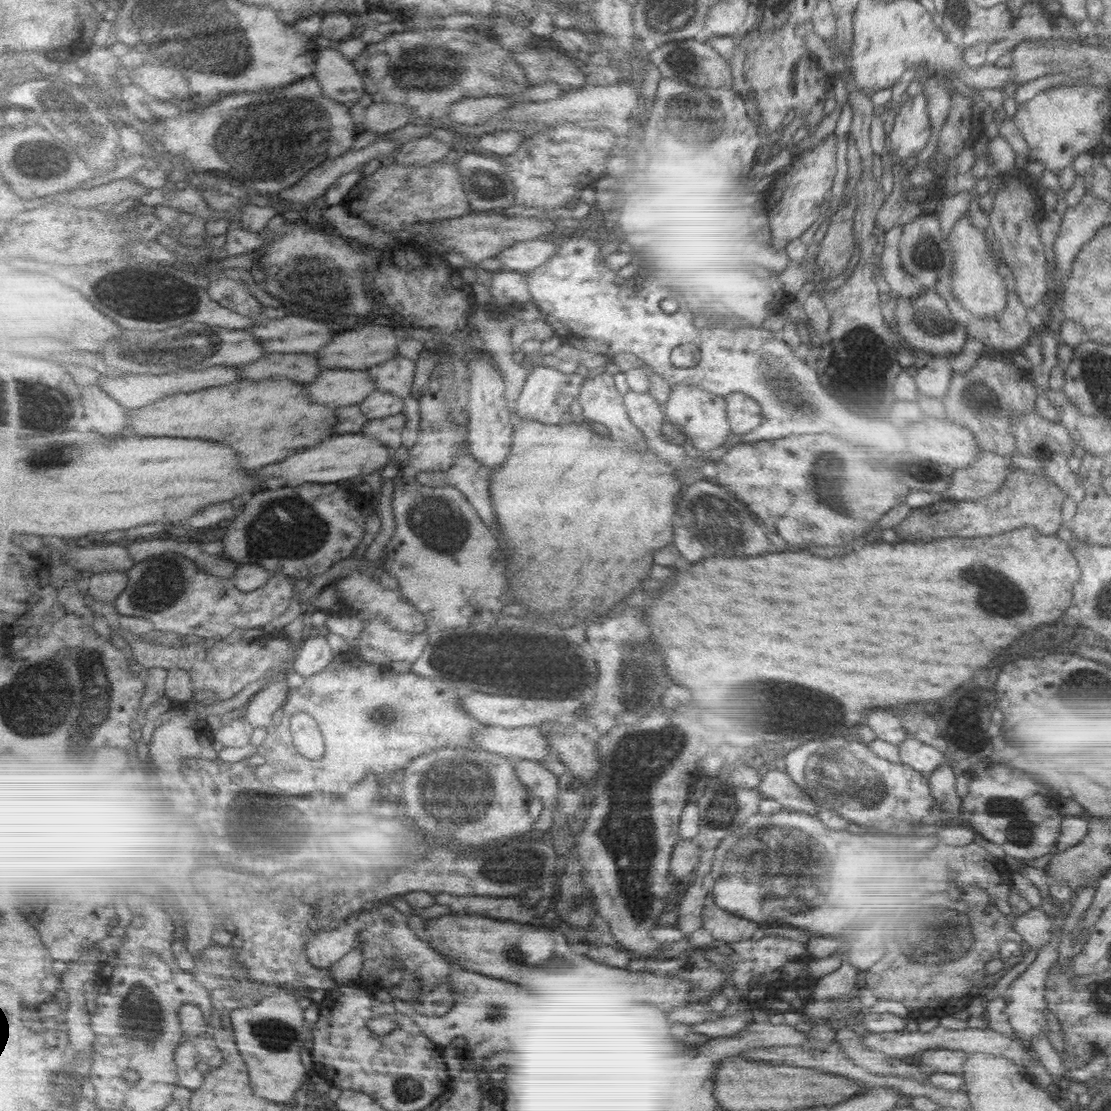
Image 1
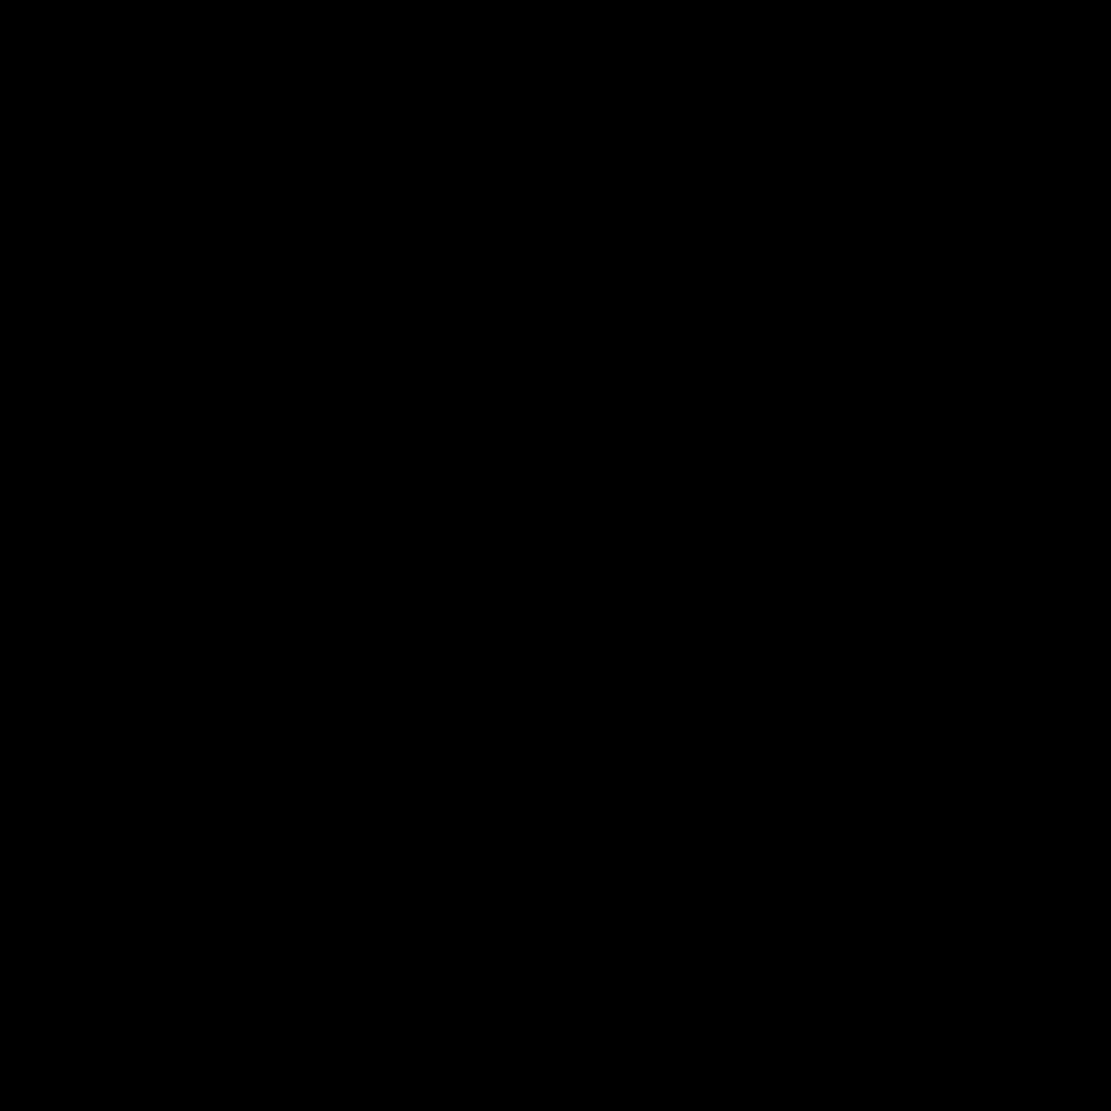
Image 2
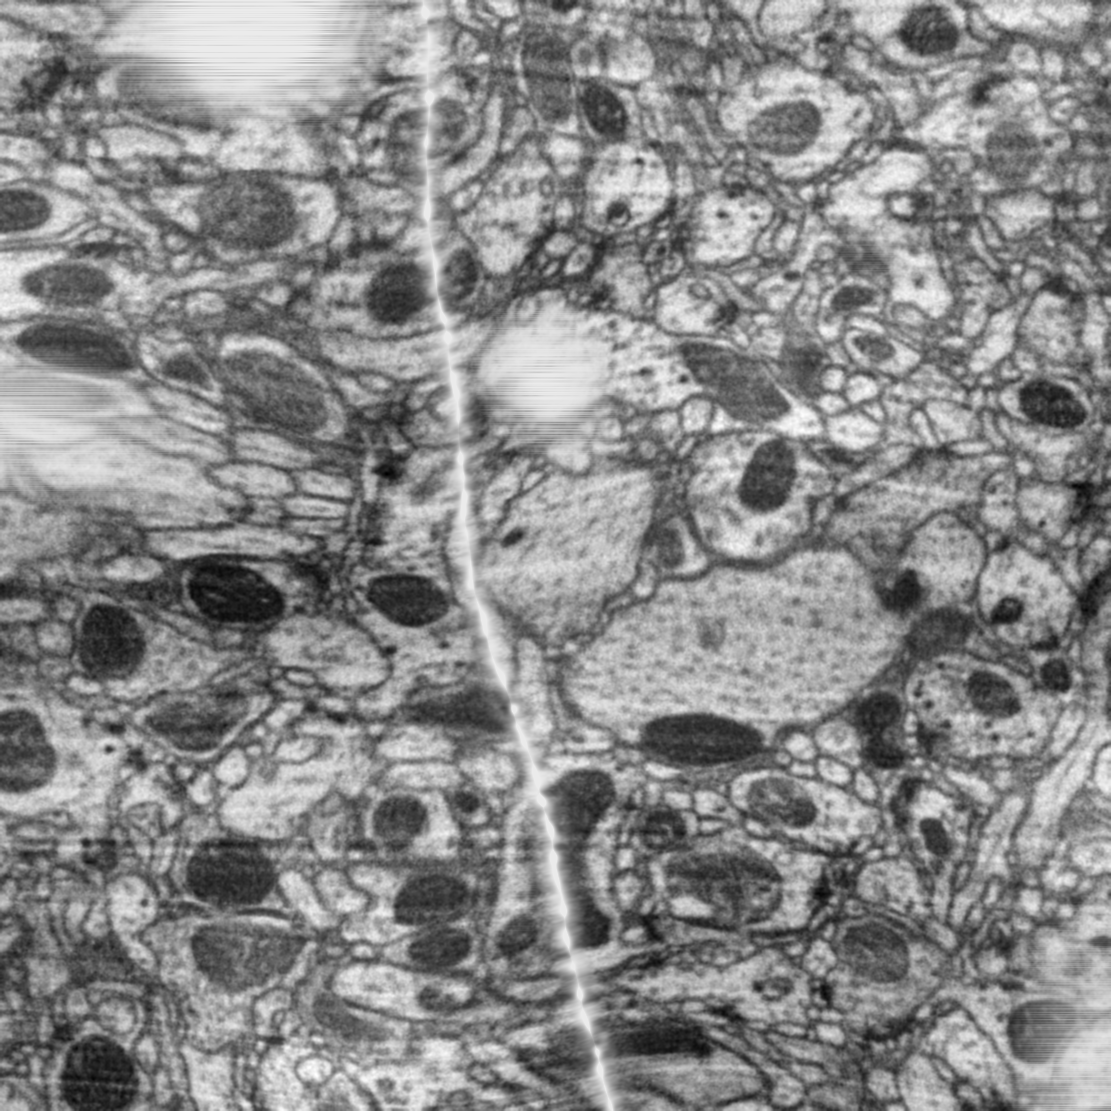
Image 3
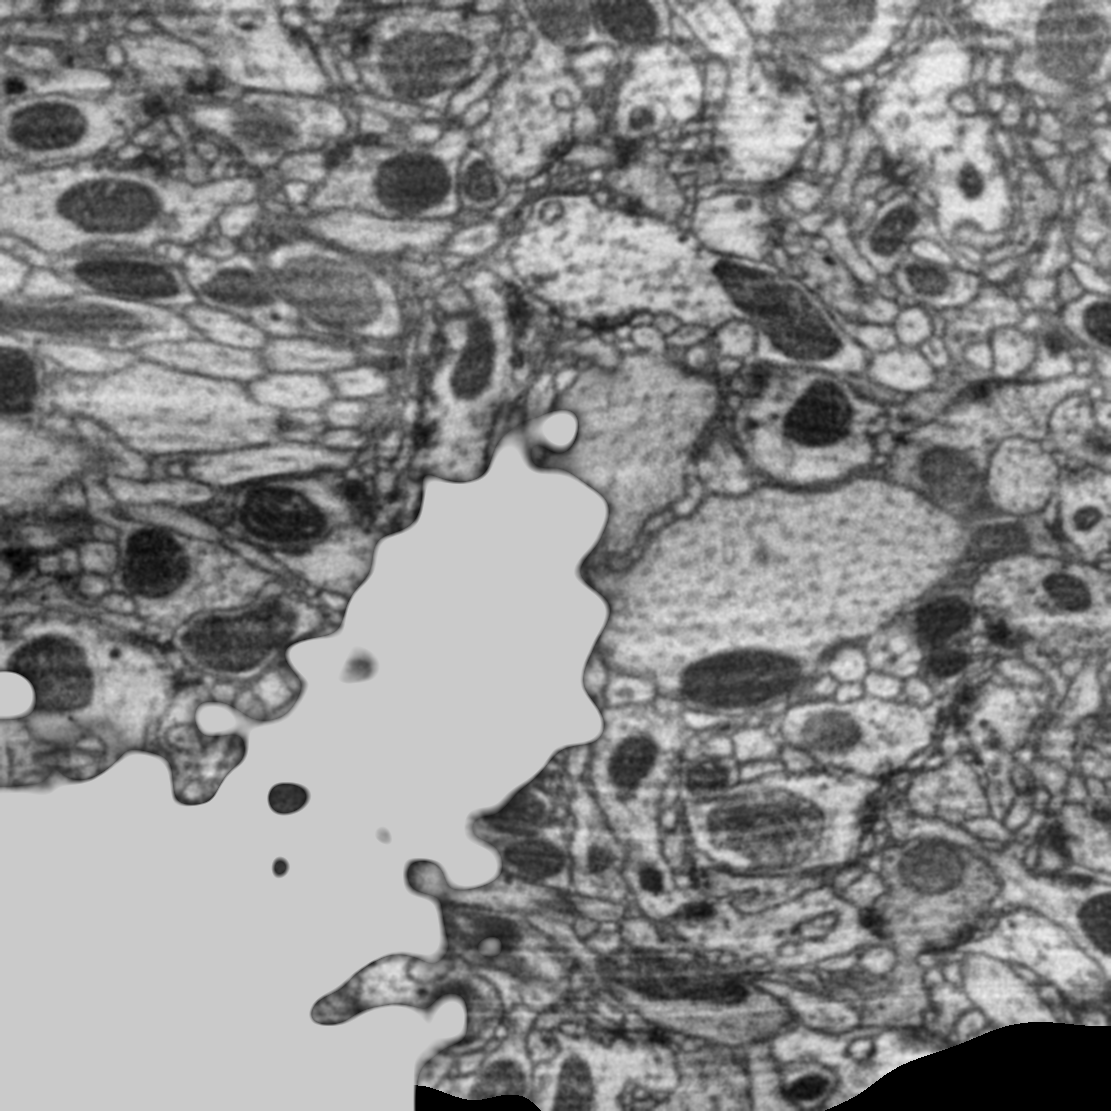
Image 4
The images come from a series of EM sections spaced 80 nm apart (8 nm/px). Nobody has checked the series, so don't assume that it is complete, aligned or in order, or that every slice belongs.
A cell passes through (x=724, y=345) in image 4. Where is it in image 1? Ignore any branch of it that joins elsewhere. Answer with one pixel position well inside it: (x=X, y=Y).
(x=745, y=414)

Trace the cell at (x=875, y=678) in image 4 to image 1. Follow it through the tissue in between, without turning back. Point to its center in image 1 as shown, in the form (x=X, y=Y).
(x=923, y=758)

